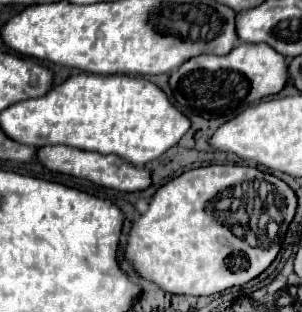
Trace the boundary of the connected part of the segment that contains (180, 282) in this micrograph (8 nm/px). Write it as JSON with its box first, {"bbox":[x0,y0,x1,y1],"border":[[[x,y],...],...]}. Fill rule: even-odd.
{"bbox":[123,166,281,296],"border":[[[205,166],[163,184],[153,194],[147,212],[133,222],[123,252],[125,260],[141,278],[169,294],[209,296],[253,280],[281,248],[279,228],[249,228],[239,218],[239,200],[249,194],[249,178],[261,178],[261,174],[251,166]],[[229,186],[233,186],[233,234],[209,208],[209,200]]]}

